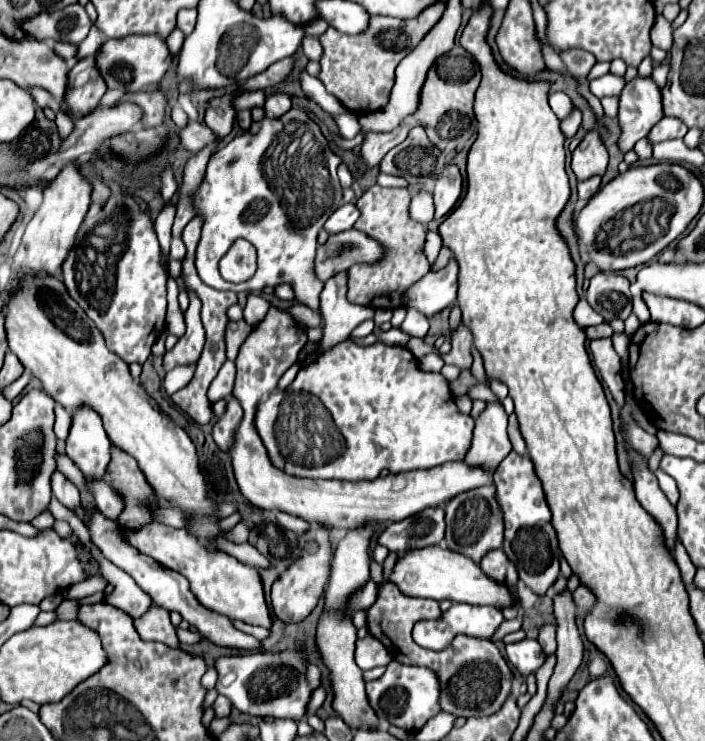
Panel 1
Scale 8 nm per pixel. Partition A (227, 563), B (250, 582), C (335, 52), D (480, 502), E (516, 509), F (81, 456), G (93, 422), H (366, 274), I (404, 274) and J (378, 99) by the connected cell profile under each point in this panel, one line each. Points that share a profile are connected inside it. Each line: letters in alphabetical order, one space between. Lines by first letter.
A B
C J
D
E
F G
H I

